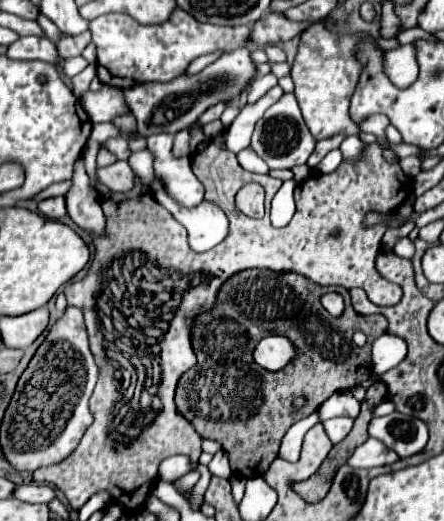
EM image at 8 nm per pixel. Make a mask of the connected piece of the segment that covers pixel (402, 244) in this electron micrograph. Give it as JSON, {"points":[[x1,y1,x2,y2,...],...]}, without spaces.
{"points":[[403,238,403,240,399,240,399,242,395,244,393,252,395,252,395,254,397,254,399,258,405,258,405,260,411,260,411,256,415,254,415,246,413,246,413,242,411,242,409,238]]}

